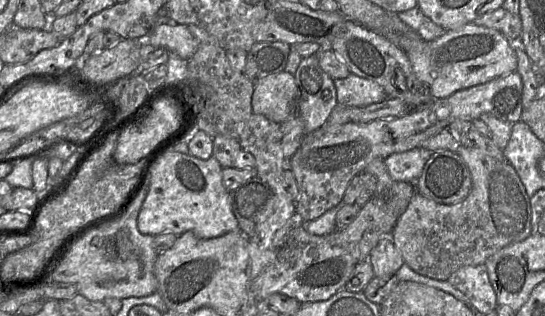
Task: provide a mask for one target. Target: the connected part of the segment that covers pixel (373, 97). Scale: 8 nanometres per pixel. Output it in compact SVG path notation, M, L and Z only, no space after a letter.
M352 73L346 78L333 79L333 82L339 105L368 106L388 98L380 85Z

